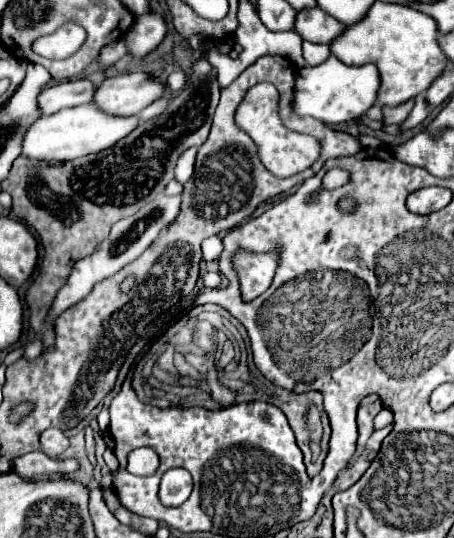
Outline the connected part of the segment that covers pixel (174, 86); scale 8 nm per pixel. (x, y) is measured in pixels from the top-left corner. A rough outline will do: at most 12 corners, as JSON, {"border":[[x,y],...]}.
{"border":[[173,71],[167,79],[171,91],[181,91],[187,83],[183,71]]}

